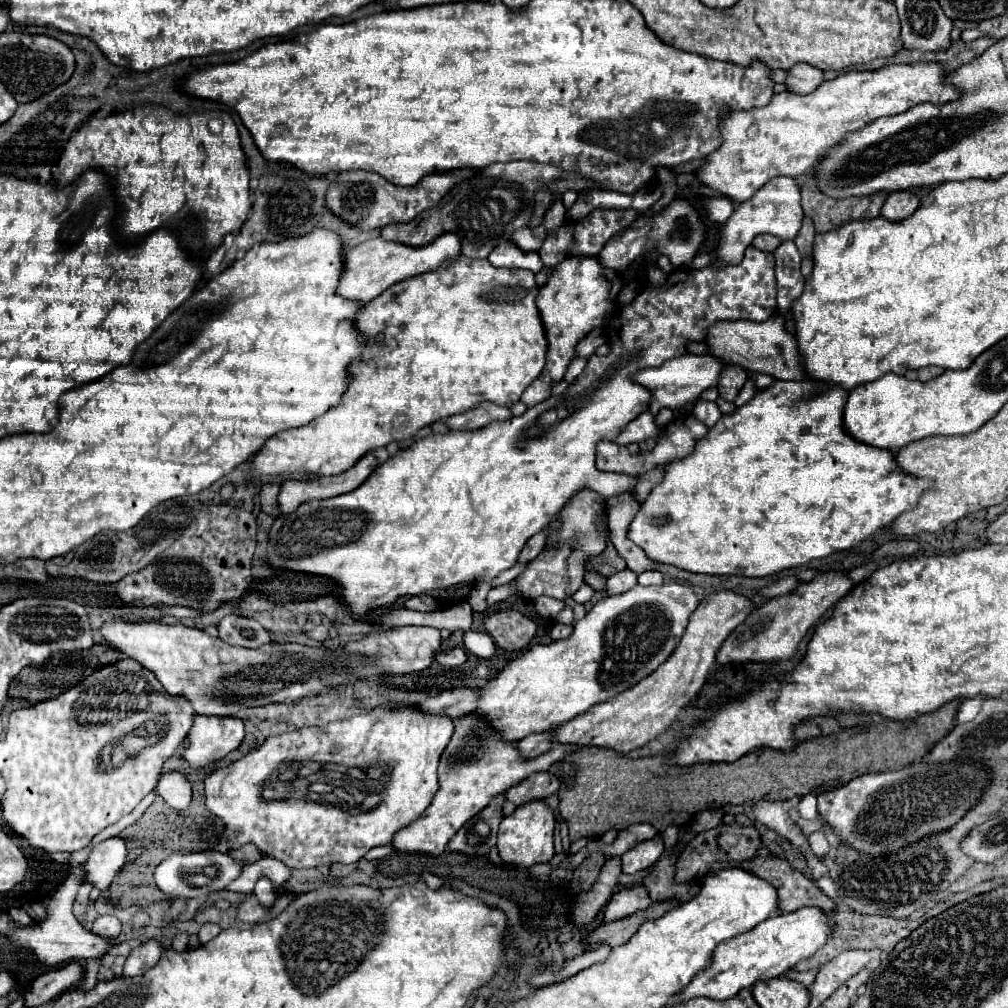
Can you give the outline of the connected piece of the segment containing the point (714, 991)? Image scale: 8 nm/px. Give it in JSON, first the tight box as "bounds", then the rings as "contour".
{"bounds":[672,907,832,1003],"contour":[[[804,907],[794,913],[774,915],[758,923],[748,933],[742,933],[738,937],[720,943],[712,953],[710,965],[698,971],[672,1003],[686,1003],[696,997],[708,997],[716,1001],[732,999],[740,989],[752,987],[758,981],[780,977],[798,961],[804,961],[810,955],[814,955],[814,951],[818,951],[822,943],[826,943],[830,931],[832,931],[830,915],[822,913],[816,907]]]}

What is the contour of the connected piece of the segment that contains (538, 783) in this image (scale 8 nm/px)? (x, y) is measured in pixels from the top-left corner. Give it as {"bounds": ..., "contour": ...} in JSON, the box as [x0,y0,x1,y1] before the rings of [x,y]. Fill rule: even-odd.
{"bounds":[506,773,560,805],"contour":[[[534,773],[524,781],[520,781],[518,785],[510,787],[506,791],[506,799],[516,805],[524,805],[528,801],[540,801],[554,795],[558,791],[558,785],[560,785],[558,779],[552,777],[550,773]]]}

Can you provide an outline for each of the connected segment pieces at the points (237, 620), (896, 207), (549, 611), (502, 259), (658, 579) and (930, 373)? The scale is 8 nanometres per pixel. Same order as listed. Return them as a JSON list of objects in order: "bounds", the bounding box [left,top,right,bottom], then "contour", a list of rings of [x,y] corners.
[{"bounds":[218,615,270,649],"contour":[[[228,615],[218,623],[218,637],[228,645],[238,645],[246,649],[256,649],[270,643],[268,631],[260,627],[256,619],[246,619],[238,615]]]},{"bounds":[882,191,920,221],"contour":[[[894,191],[888,195],[882,207],[882,217],[890,221],[902,221],[912,215],[914,209],[918,209],[920,197],[912,191]]]},{"bounds":[536,597,564,619],"contour":[[[538,597],[536,599],[536,611],[542,617],[552,617],[554,619],[562,609],[564,609],[564,601],[556,601],[552,597]]]},{"bounds":[488,243,544,273],"contour":[[[500,243],[488,255],[488,261],[494,267],[518,267],[518,269],[528,269],[532,273],[538,273],[544,267],[538,253],[524,253],[512,243]]]},{"bounds":[638,571,662,586],"contour":[[[646,571],[638,576],[638,583],[643,586],[662,585],[662,573]]]},{"bounds":[906,367,944,381],"contour":[[[926,367],[926,369],[910,371],[910,373],[906,373],[906,377],[908,379],[918,379],[918,381],[930,381],[930,379],[934,379],[934,377],[942,375],[942,373],[944,373],[944,369],[940,369],[940,367]]]}]

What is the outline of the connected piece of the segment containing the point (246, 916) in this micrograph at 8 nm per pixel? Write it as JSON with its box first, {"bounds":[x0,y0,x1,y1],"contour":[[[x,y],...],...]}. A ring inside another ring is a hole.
{"bounds":[238,893,270,923],"contour":[[[250,893],[246,897],[246,901],[242,905],[238,905],[238,917],[240,921],[246,921],[246,923],[256,923],[258,919],[262,919],[264,915],[268,915],[270,911],[264,909],[258,901],[256,901],[256,895]]]}

